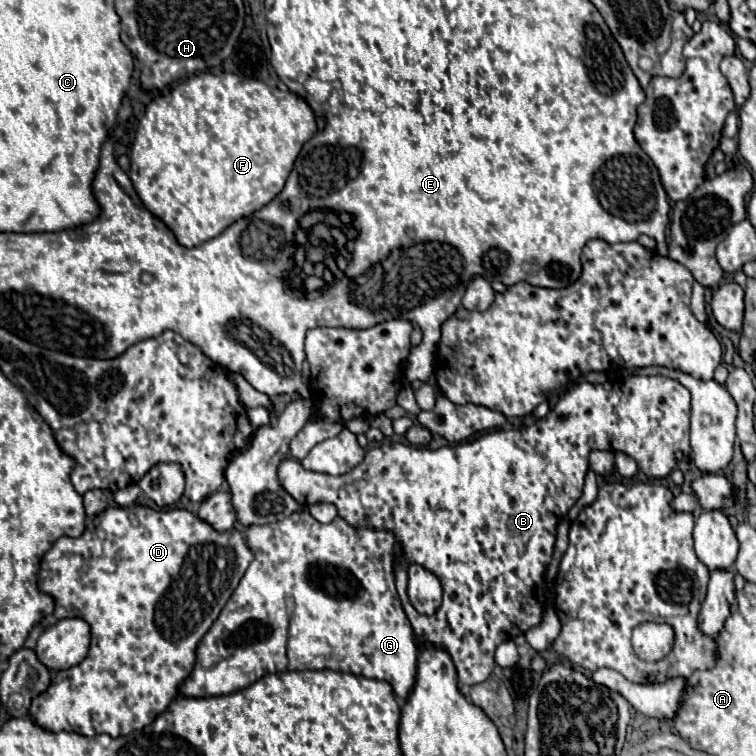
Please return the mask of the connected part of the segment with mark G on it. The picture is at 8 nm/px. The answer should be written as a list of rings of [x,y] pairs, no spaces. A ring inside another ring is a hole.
[[[304,508],[286,520],[250,526],[246,542],[254,552],[254,562],[248,566],[218,620],[200,640],[196,648],[196,664],[178,688],[182,696],[204,698],[232,694],[260,680],[268,672],[306,668],[352,672],[366,678],[386,680],[396,696],[408,698],[408,690],[412,690],[412,674],[416,674],[416,644],[412,626],[394,586],[392,558],[398,552],[398,546],[392,534],[348,526],[340,516],[328,524],[320,524]],[[284,596],[292,596],[296,602],[292,614],[286,610]]]

